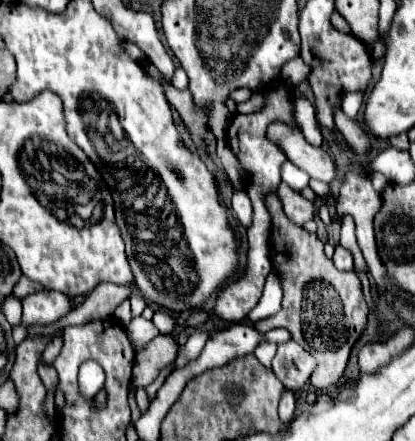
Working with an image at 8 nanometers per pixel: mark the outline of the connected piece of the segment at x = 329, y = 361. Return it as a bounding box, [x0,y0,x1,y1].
[256,194,368,388]

